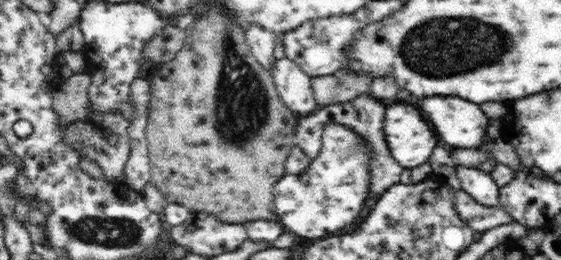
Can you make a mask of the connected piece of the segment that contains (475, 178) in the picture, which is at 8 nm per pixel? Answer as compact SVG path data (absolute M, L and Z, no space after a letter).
M456 165L456 172L461 181L461 187L478 203L486 207L499 205L499 189L491 174L480 169Z

